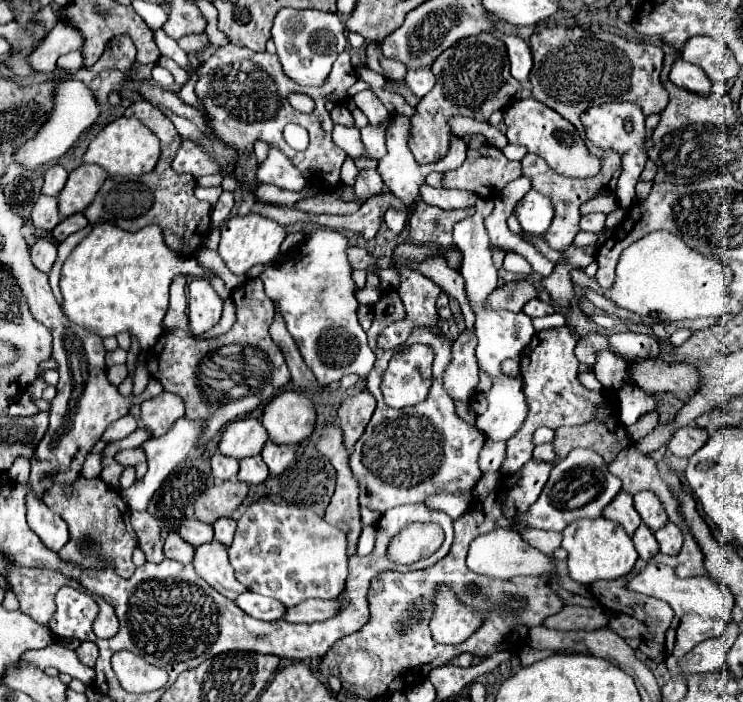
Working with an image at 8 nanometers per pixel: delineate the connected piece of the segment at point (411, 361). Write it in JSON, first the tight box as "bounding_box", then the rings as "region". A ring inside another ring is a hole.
{"bounding_box":[381,343,435,407],"region":[[[417,343],[397,351],[381,381],[381,391],[389,407],[411,407],[427,399],[433,381],[431,365],[435,353],[429,345]]]}

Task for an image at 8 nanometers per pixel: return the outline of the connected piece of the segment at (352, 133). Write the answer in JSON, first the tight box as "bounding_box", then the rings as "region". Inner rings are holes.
{"bounding_box":[333,125,365,157],"region":[[[335,125],[335,127],[333,127],[333,143],[335,143],[337,147],[341,147],[349,157],[365,155],[365,147],[359,147],[359,143],[361,143],[359,129],[355,129],[355,127]]]}

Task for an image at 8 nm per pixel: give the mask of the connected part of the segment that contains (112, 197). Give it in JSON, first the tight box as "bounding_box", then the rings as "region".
{"bounding_box":[85,101,211,255],"region":[[[137,101],[131,103],[125,111],[127,117],[139,119],[143,125],[147,125],[161,141],[161,157],[157,167],[151,173],[145,175],[129,175],[129,177],[107,177],[103,187],[99,189],[95,201],[87,207],[85,217],[95,223],[95,221],[107,221],[113,223],[125,231],[137,231],[145,225],[159,225],[165,235],[165,243],[183,255],[193,255],[203,239],[209,233],[209,213],[211,205],[205,201],[199,201],[193,195],[195,181],[191,175],[177,175],[171,169],[171,161],[181,145],[181,135],[177,133],[175,125],[161,115],[159,109],[155,109],[149,101]]]}

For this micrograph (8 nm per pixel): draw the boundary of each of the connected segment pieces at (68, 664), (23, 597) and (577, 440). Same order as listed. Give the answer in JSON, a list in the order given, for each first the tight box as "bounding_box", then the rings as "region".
[{"bounding_box":[21,643,95,685],"region":[[[51,643],[45,649],[37,649],[37,651],[25,651],[21,655],[23,663],[31,663],[37,669],[45,669],[45,667],[55,667],[59,669],[59,673],[67,673],[79,681],[83,681],[85,685],[91,685],[95,679],[95,671],[83,663],[77,661],[77,655],[74,650],[67,649],[61,643]]]},{"bounding_box":[7,569,85,627],"region":[[[47,569],[47,575],[45,575],[45,577],[43,577],[43,575],[13,575],[13,579],[7,579],[7,581],[9,581],[9,585],[11,585],[11,591],[17,595],[19,611],[27,613],[31,619],[35,619],[35,621],[37,621],[39,625],[43,625],[43,627],[49,627],[49,621],[51,621],[53,615],[55,615],[55,609],[57,609],[57,605],[55,605],[55,595],[57,595],[59,587],[69,585],[69,587],[81,587],[81,589],[85,591],[85,587],[83,587],[79,581],[69,579],[69,577],[65,577],[61,571],[51,571],[51,569]]]},{"bounding_box":[553,417,625,463],"region":[[[599,417],[591,419],[585,425],[577,427],[561,427],[555,431],[553,449],[557,455],[557,461],[563,461],[571,449],[585,447],[603,457],[605,463],[611,463],[617,453],[625,447],[625,439],[619,437],[615,431],[611,431],[605,421]]]}]

